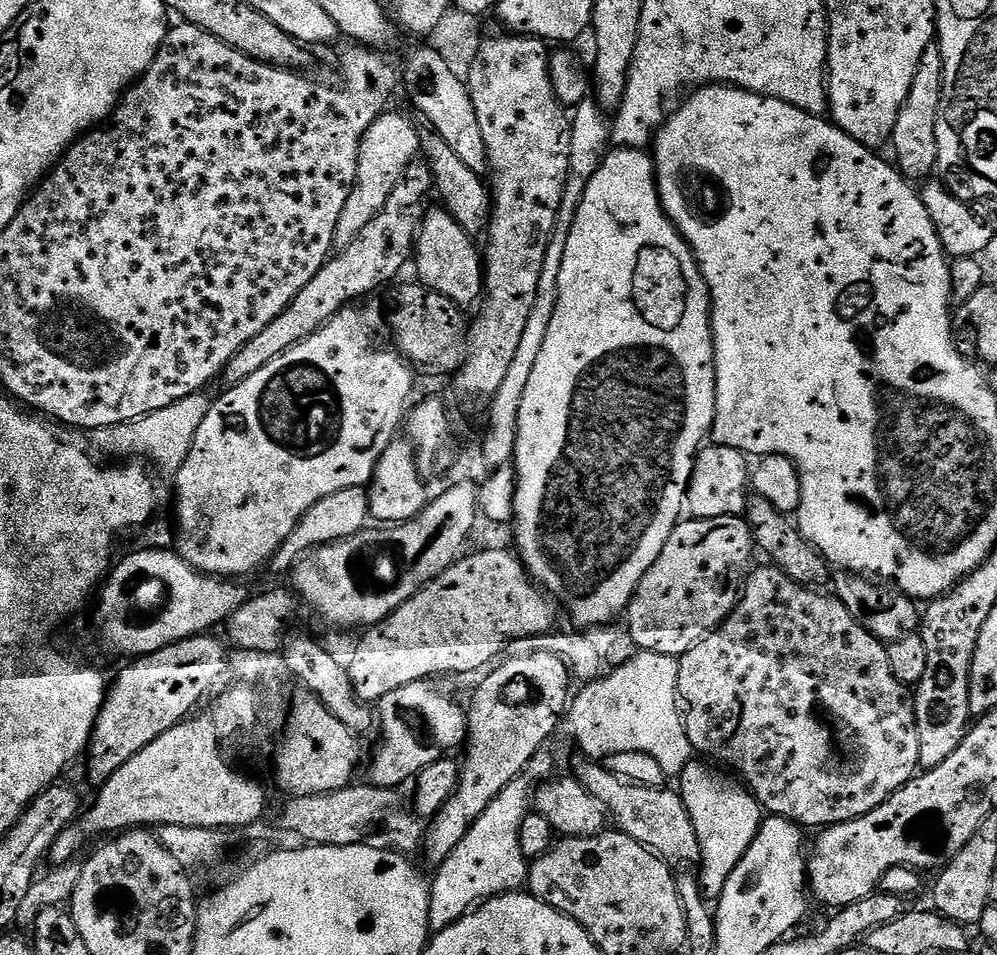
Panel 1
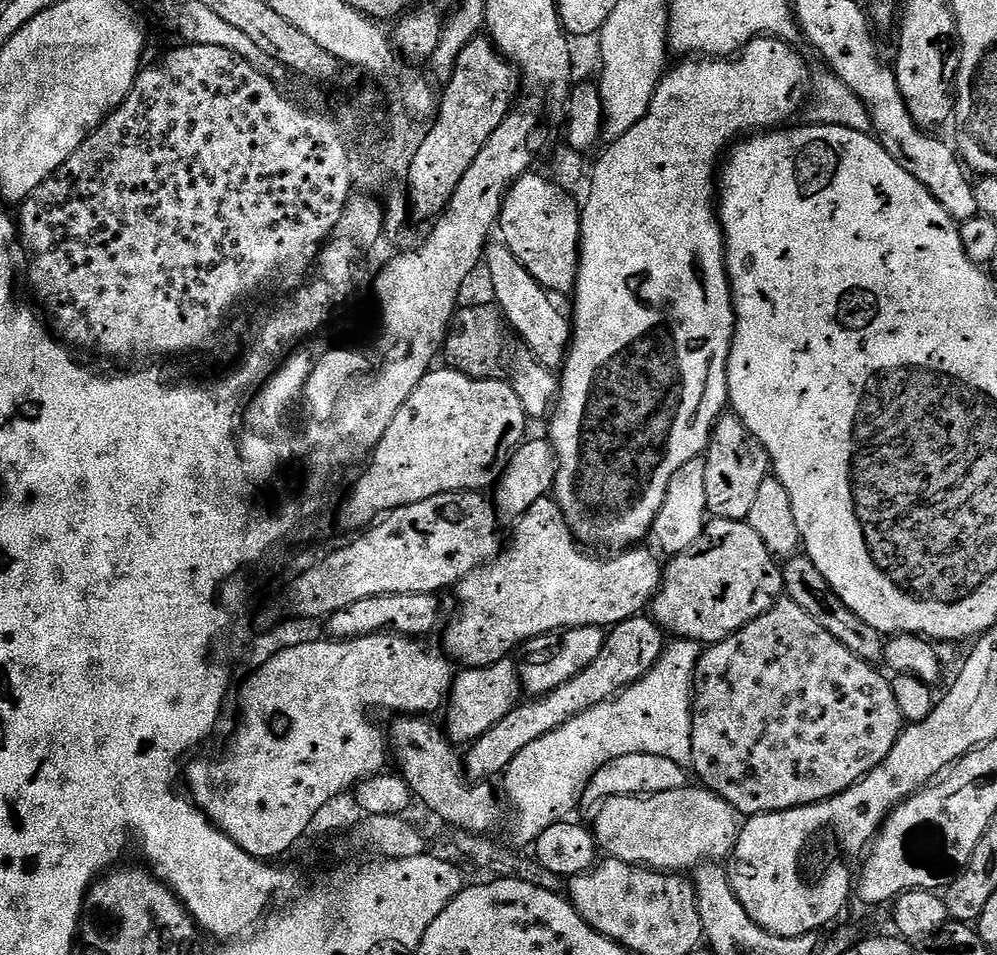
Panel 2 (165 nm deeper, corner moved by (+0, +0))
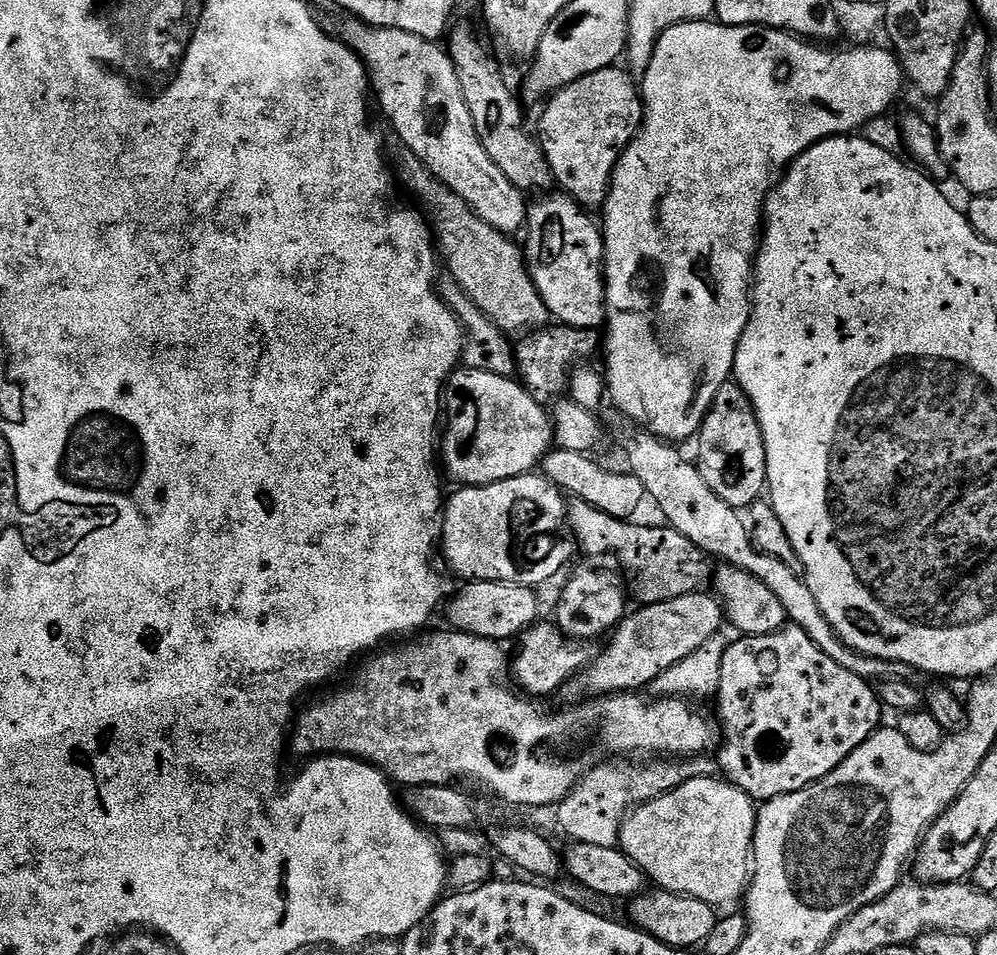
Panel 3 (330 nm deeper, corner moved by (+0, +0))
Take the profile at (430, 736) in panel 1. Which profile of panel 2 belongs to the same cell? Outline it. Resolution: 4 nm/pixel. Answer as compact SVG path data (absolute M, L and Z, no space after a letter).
M505 658L485 668L457 671L446 696L448 739L456 746L467 746L473 740L478 740L482 734L486 734L486 730L490 730L490 726L502 722L502 718L512 712L521 696L520 675L516 673L515 663L511 659Z

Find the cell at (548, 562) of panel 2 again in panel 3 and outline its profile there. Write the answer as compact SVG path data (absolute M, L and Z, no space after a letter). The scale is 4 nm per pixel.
M577 498L568 505L566 524L581 553L589 552L592 555L589 557L604 558L607 557L604 556L607 552L616 552L620 559L619 567L624 567L623 571L630 577L630 592L632 584L632 592L640 599L641 605L666 602L682 594L690 594L703 585L700 583L707 576L709 579L709 557L699 546L671 526L646 529L645 526L632 524L629 519L611 517L610 514Z

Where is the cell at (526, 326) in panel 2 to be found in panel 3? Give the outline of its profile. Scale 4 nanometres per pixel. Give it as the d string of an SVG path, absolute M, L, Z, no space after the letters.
M577 363L570 373L568 396L583 409L596 413L596 417L611 431L611 438L615 444L626 454L629 471L643 484L645 492L657 499L661 505L668 524L689 538L699 546L705 555L718 557L729 567L746 570L754 574L764 585L769 586L771 593L777 595L791 623L800 629L806 630L810 640L824 654L834 659L838 666L843 666L852 674L858 674L870 682L883 682L885 684L913 684L920 674L908 663L894 662L893 660L878 659L864 655L841 642L840 636L827 622L822 614L821 607L814 599L807 583L799 573L785 563L778 561L772 555L761 552L752 543L752 537L747 523L740 518L741 513L722 501L707 486L702 478L699 467L690 464L674 447L659 437L645 431L636 425L621 411L611 404L607 397L607 383L603 373L591 363Z

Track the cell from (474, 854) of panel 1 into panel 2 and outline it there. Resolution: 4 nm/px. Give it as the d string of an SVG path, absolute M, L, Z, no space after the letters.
M673 639L671 643L665 647L663 654L658 658L658 662L649 672L647 672L641 680L636 684L631 684L628 688L624 688L621 692L616 693L611 700L604 700L598 706L594 706L590 710L580 712L574 718L570 718L568 722L562 726L558 726L556 730L550 730L542 738L538 738L536 742L530 742L530 746L526 746L526 750L522 750L514 758L514 762L510 762L510 766L504 769L502 773L502 781L504 780L504 792L508 795L508 800L512 803L512 812L516 815L516 821L512 824L512 836L520 844L535 845L538 834L542 834L542 830L546 830L546 826L554 826L555 824L567 821L568 816L575 810L584 800L584 791L588 789L588 783L594 778L594 774L602 766L606 766L606 762L610 762L614 758L622 758L622 754L658 754L661 758L670 758L674 762L688 766L692 763L692 693L694 691L694 681L696 678L696 663L700 660L702 646L693 640Z

